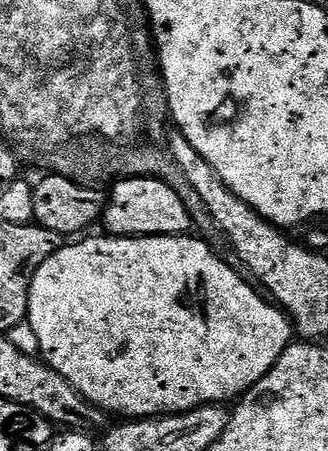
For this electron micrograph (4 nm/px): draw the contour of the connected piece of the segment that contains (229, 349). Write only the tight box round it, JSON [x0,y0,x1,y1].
[27,235,294,418]

